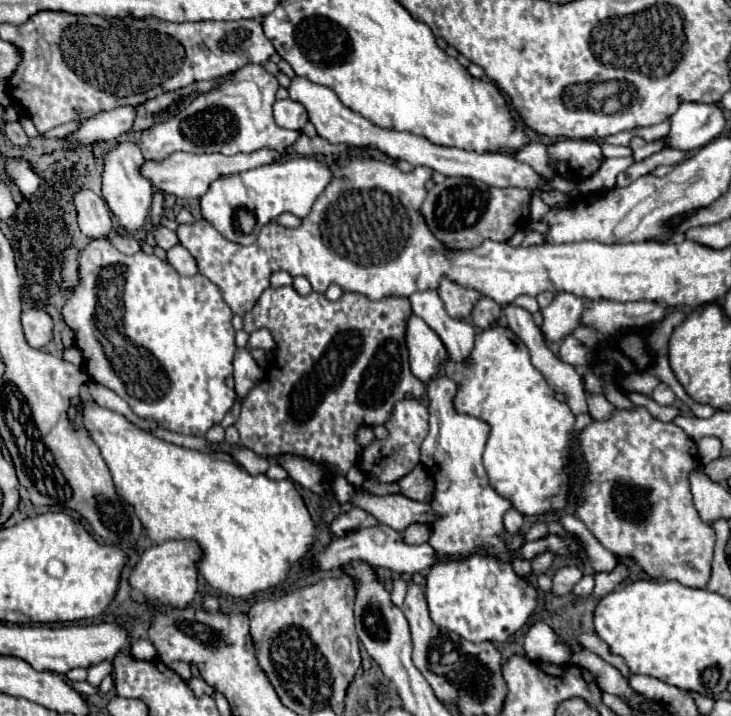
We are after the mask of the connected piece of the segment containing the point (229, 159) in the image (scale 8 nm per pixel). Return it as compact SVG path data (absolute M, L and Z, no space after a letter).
M257 150L251 154L233 154L233 156L175 152L173 156L167 156L165 160L145 160L145 164L141 164L141 176L145 176L155 186L155 190L163 194L173 194L177 198L201 198L213 180L269 164L277 158L281 158L281 154L273 150Z

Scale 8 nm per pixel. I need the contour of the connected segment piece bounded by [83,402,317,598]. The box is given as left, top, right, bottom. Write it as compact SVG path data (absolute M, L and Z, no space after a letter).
M95 402L83 404L83 422L113 474L117 494L135 508L147 536L157 544L163 544L165 538L193 540L201 550L195 566L215 590L235 598L249 598L255 592L277 588L287 580L291 566L301 562L317 542L315 522L301 494L295 490L293 480L287 478L277 482L269 480L265 474L251 476L227 454L197 452L163 442L139 430L125 416L101 408Z

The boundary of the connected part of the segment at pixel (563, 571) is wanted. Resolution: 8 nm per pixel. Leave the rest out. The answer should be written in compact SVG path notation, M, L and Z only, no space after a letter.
M565 566L565 568L559 568L552 577L553 585L551 592L556 596L565 595L570 593L573 586L581 580L581 570L577 566Z

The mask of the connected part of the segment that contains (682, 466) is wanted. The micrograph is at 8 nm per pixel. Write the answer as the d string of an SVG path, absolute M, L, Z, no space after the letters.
M637 408L637 410L617 410L609 420L603 420L603 422L591 422L579 436L579 448L583 452L583 462L585 462L585 480L583 484L579 486L577 490L577 512L575 516L579 520L585 522L585 526L593 532L593 536L607 548L611 550L617 558L627 558L627 560L633 560L637 562L651 578L665 578L665 580L677 580L681 582L683 586L689 586L689 588L707 588L709 584L709 578L711 578L711 558L713 558L713 544L715 544L715 532L711 526L703 524L697 516L697 510L693 506L693 498L691 498L691 492L689 492L689 472L693 468L699 468L699 456L697 456L697 446L695 442L685 436L683 428L679 428L677 424L673 422L659 422L655 420L645 408Z

